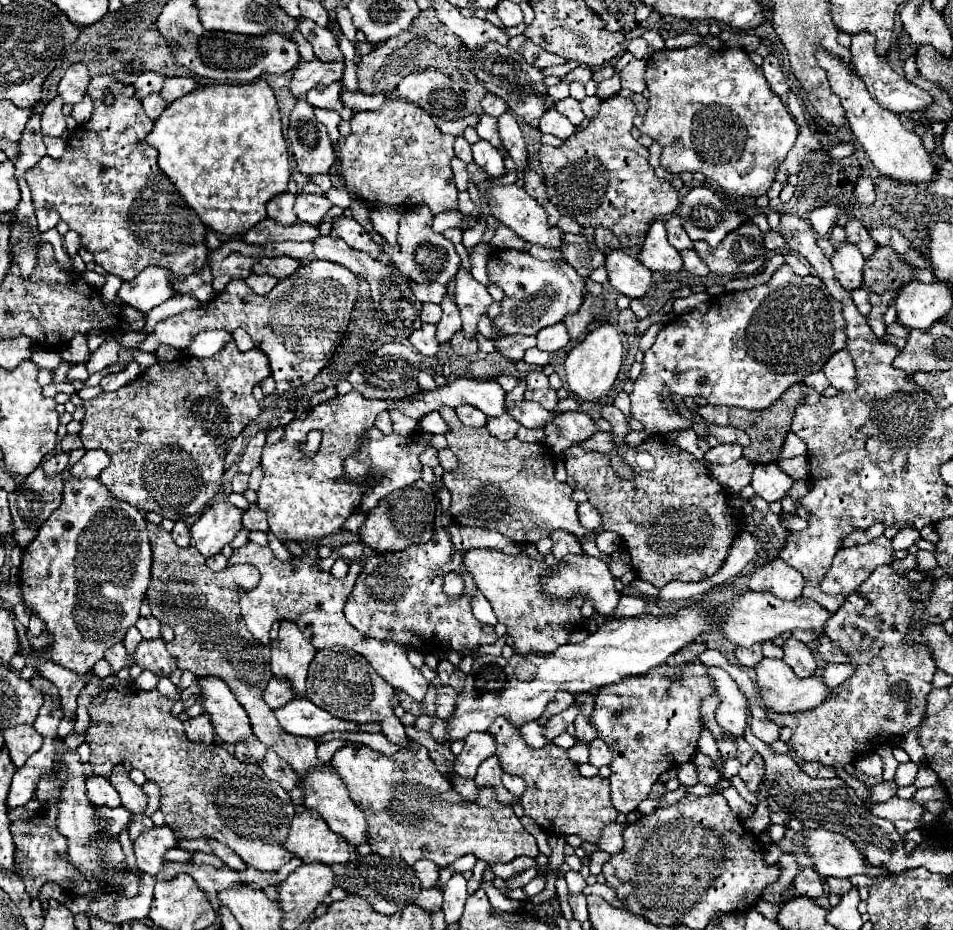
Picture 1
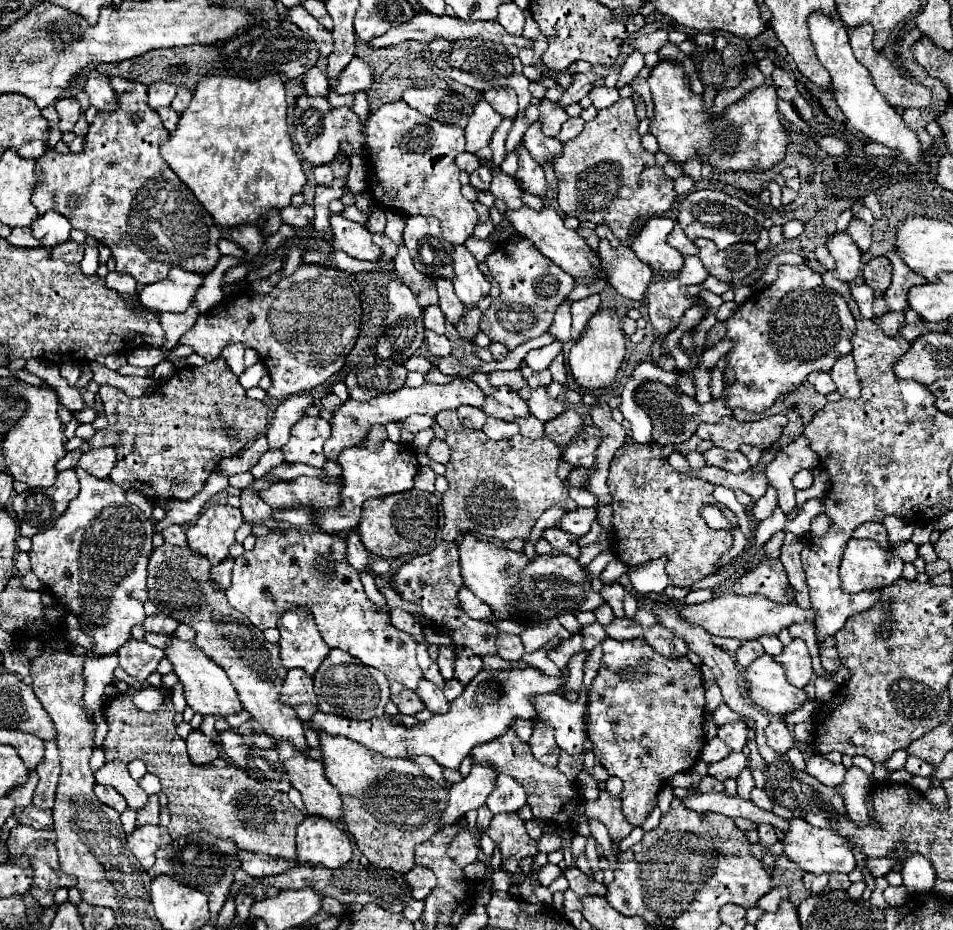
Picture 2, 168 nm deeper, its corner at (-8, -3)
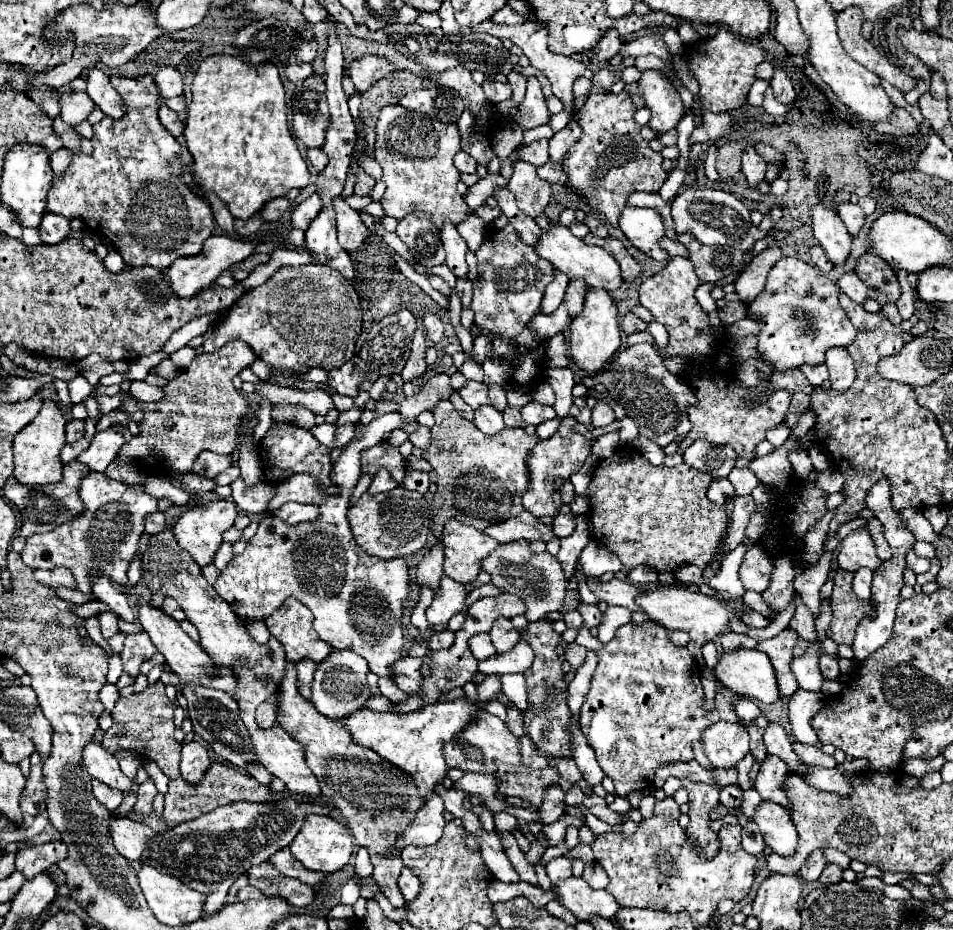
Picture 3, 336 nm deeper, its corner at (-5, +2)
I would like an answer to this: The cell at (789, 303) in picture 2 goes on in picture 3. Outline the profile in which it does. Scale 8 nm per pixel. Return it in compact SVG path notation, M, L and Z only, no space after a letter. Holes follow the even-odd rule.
M781 258L769 272L769 282L765 290L751 302L747 308L755 314L759 314L759 328L761 332L757 334L757 354L771 366L773 372L783 372L789 368L799 368L803 364L823 364L825 362L825 352L835 346L849 346L857 330L853 328L851 320L847 318L845 310L839 304L839 288L833 284L825 274L809 266L807 262L799 258Z

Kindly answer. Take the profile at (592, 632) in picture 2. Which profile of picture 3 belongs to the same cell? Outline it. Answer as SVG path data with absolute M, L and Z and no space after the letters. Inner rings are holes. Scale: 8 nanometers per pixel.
M629 622L607 644L601 644L583 626L575 642L599 656L591 688L581 706L581 730L595 750L603 774L615 782L621 798L649 788L659 766L693 760L691 744L699 742L703 730L713 722L737 720L731 702L739 696L727 688L717 690L713 712L701 708L701 670L687 648L677 648L669 642L667 630L659 624Z

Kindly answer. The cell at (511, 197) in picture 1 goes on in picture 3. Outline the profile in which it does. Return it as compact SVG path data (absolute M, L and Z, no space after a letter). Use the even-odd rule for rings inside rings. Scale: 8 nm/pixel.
M559 222L549 224L549 226L541 232L541 238L539 238L537 244L535 244L535 252L541 254L541 258L549 260L559 272L567 274L571 280L575 280L575 278L585 280L589 288L615 290L615 288L619 288L619 284L623 282L621 272L619 272L619 266L617 266L617 260L613 260L607 250L603 250L603 248L599 248L599 246L585 244L581 238L573 236L567 226L559 224Z

